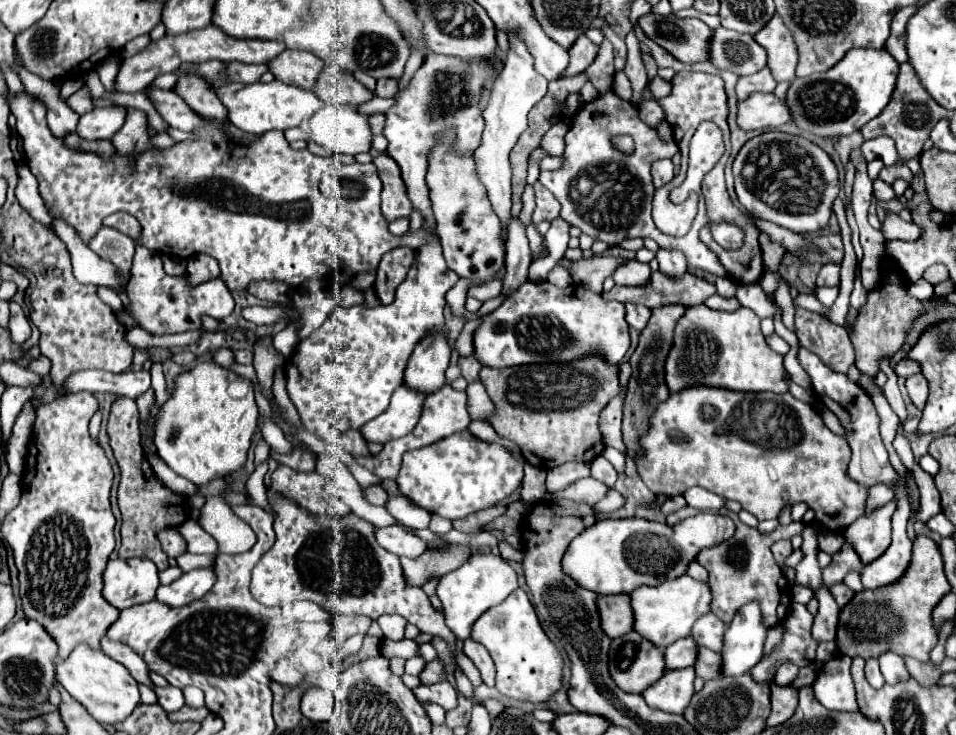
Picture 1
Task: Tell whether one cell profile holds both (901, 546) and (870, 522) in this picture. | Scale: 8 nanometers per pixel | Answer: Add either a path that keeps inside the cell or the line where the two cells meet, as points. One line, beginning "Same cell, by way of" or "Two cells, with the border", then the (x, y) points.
Two cells, with the border (864, 566), (881, 557), (889, 548), (889, 545), (891, 545), (892, 516), (898, 507), (898, 502), (896, 502), (895, 498)

